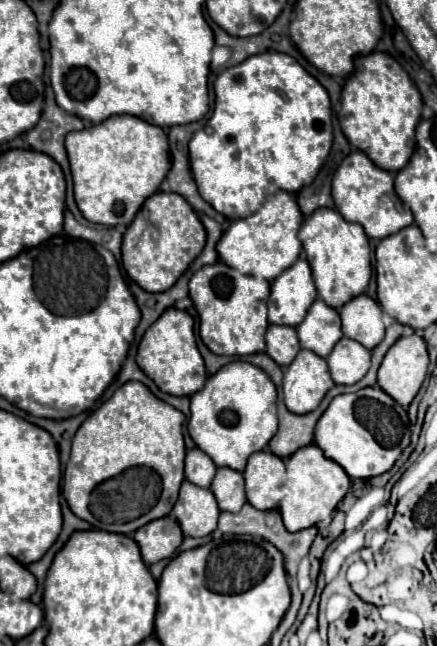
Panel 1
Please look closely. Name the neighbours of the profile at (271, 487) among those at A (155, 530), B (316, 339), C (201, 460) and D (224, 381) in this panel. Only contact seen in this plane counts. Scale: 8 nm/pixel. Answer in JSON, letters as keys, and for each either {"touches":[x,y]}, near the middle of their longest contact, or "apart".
{"A":"apart","B":"apart","C":"apart","D":{"touches":[250,455]}}

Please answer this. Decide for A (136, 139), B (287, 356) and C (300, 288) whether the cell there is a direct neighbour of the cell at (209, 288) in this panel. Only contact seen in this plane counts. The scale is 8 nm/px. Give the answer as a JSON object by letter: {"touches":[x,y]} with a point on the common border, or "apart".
{"A":"apart","B":{"touches":[264,338]},"C":{"touches":[267,309]}}

